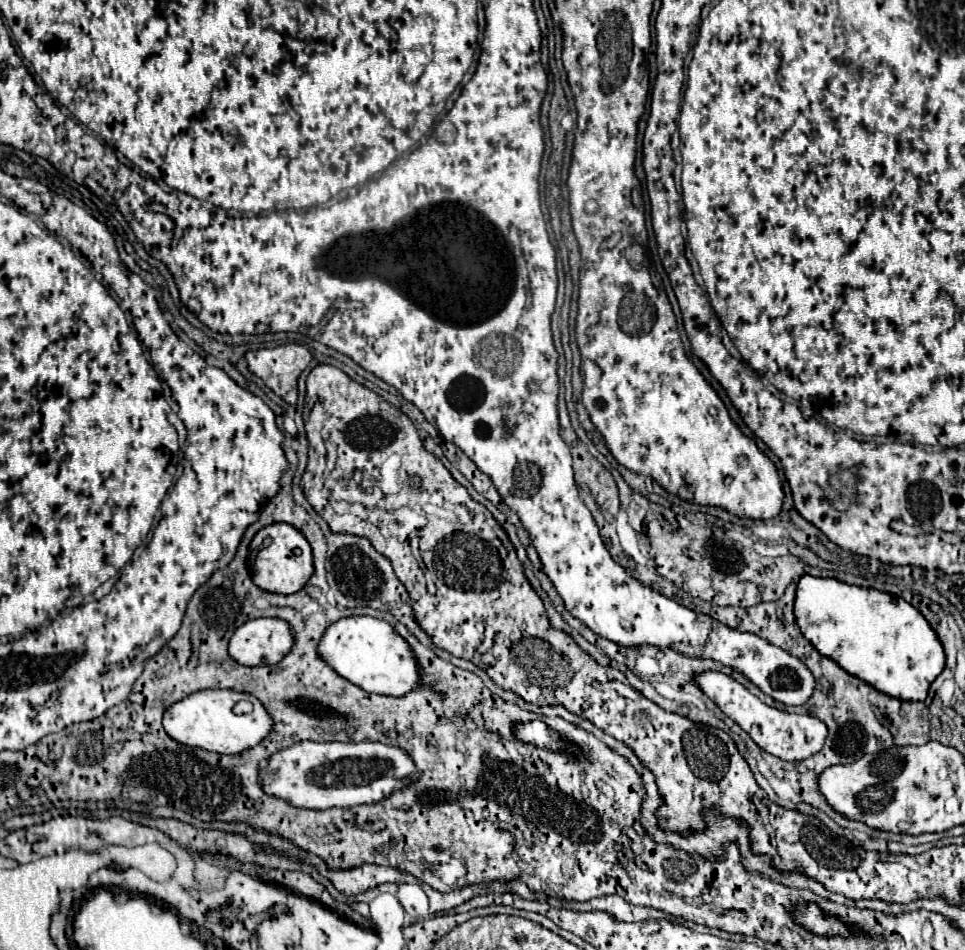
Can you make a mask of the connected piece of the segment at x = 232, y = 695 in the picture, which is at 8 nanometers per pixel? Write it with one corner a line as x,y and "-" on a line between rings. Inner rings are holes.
201,690
195,692
179,702
175,702
163,716
163,726
167,734
173,740
179,740
181,744
193,746
193,748
203,748
209,752
219,752
219,754
241,754
253,746
257,746
263,738
269,736
273,730
273,718
265,710
265,706
251,694
245,692
235,692
235,690
-
239,700
249,700
253,702
253,712
251,714
235,714
233,706

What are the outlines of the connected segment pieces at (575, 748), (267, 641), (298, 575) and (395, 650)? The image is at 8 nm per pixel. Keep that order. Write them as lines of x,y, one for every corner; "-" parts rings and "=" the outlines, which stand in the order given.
531,720
531,722
515,722
513,734
523,744
533,744
547,752
559,752
569,758
577,758
583,754
583,748
571,740
565,740
563,734
555,732
551,726
547,726
543,720
=
255,618
235,630
229,652
245,666
265,666
281,662
293,648
291,626
281,618
=
271,524
255,534
249,546
251,554
251,574
253,582
275,594
295,594
313,576
313,550
307,538
291,524
=
349,616
337,620
323,634
319,654
339,676
367,692
403,698
405,694
421,688
421,666
413,648
385,620
371,616

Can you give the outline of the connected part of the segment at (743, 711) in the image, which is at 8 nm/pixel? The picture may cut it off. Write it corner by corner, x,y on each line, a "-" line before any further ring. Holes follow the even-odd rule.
703,670
693,674
693,682
729,716
733,718
765,752
787,760
787,762
801,762
809,756
815,756
825,746
825,732
827,726
815,716
797,716
777,708
763,704
757,696
753,696
743,684
739,684
733,676
727,676
717,670
-
823,736
823,738
817,738

